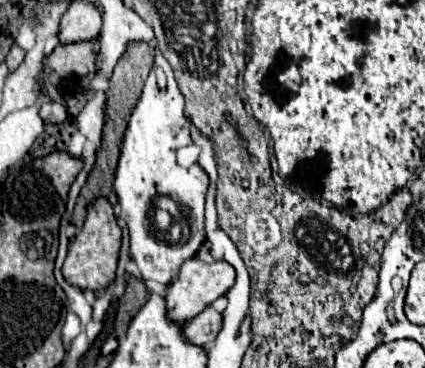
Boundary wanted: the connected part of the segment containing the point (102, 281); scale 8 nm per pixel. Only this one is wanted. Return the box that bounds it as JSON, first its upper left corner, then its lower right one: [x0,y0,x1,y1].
[62,197,122,289]

